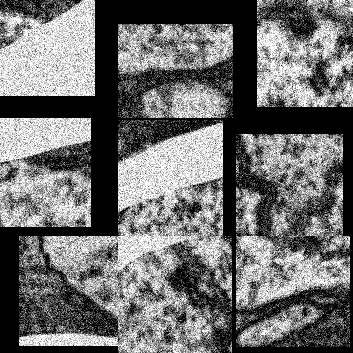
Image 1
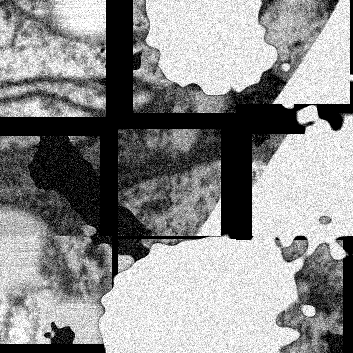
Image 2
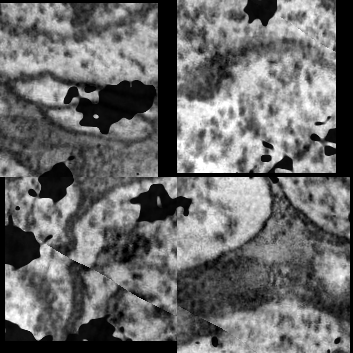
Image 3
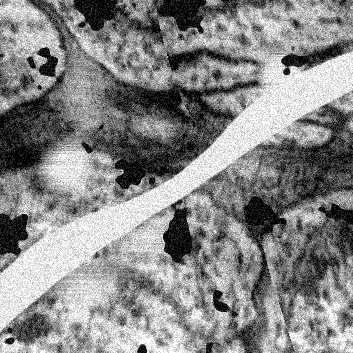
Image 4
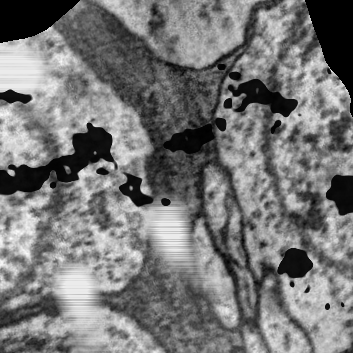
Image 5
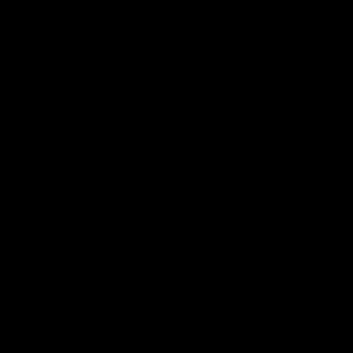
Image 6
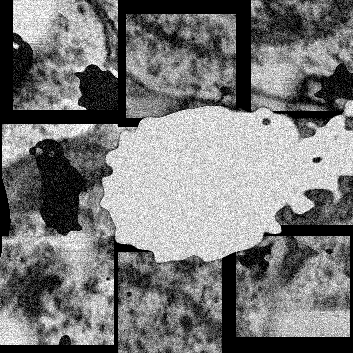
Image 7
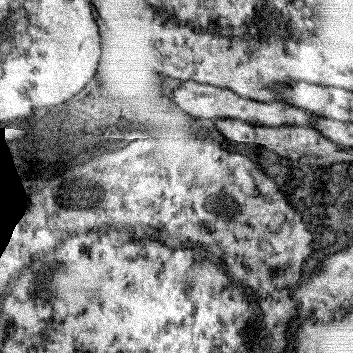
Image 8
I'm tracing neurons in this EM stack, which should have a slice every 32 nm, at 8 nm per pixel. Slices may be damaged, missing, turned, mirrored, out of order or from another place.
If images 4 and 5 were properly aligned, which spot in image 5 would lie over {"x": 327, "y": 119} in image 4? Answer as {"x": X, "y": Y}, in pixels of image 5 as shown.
{"x": 248, "y": 317}

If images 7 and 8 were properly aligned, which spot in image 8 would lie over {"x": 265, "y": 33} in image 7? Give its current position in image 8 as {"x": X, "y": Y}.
{"x": 255, "y": 37}

